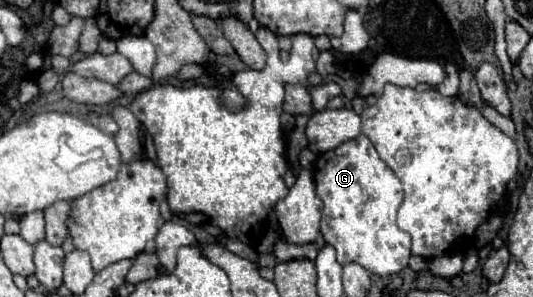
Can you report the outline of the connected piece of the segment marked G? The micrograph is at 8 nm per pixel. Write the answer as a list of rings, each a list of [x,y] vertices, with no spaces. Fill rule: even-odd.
[[[359,135],[333,151],[321,153],[313,169],[317,195],[323,199],[321,233],[337,251],[337,261],[359,263],[375,275],[395,275],[407,267],[411,237],[397,227],[403,187],[397,175],[379,159],[373,143]]]

